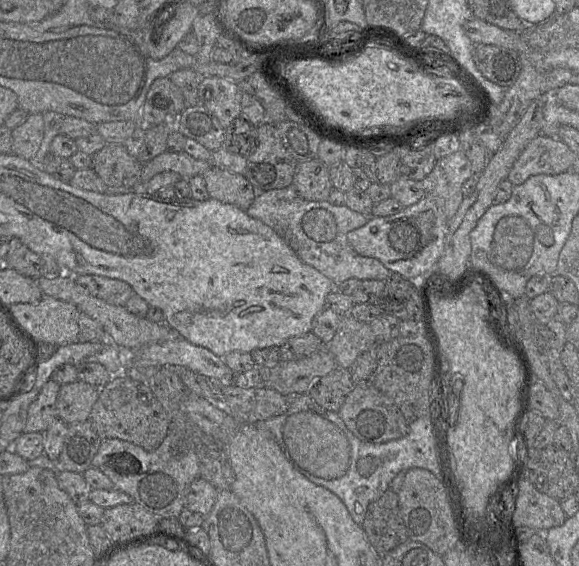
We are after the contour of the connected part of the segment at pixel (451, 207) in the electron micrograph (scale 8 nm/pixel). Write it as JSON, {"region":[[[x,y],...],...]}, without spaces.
{"region":[[[460,149],[455,153],[437,160],[431,173],[422,180],[425,195],[433,195],[441,201],[447,220],[451,219],[457,212],[464,198],[462,186],[473,174],[469,160]]]}

